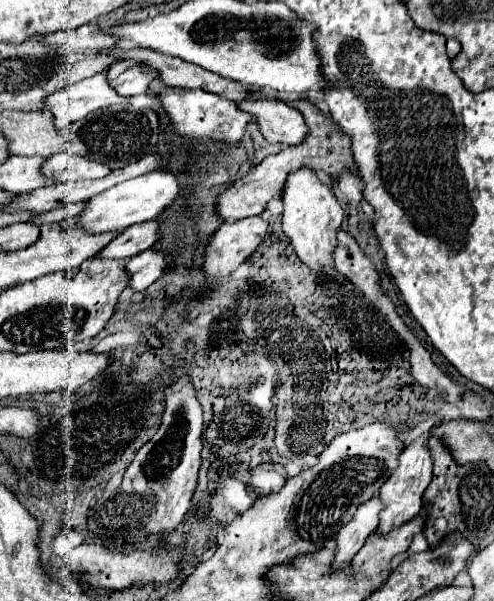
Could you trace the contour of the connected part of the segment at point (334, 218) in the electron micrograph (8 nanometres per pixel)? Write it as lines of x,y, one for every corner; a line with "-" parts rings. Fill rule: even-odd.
300,167
292,171
284,183
282,195
284,203
284,217
282,217
282,229
288,235
296,255
318,275
338,277
338,271
334,271
334,263
330,253
336,247
336,231
340,229
344,211
340,203
336,201
330,187
326,187
322,181
318,181
316,173
310,171
310,167

